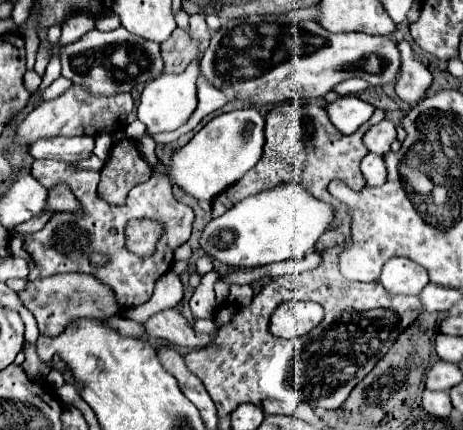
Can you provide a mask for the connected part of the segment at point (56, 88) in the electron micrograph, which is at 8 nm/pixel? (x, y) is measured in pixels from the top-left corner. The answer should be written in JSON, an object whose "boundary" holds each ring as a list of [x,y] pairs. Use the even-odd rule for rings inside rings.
{"boundary":[[[58,77],[50,87],[46,87],[46,91],[44,91],[44,99],[52,99],[52,97],[62,95],[70,85],[72,85],[72,81],[68,81],[68,79],[64,79],[64,77]]]}

